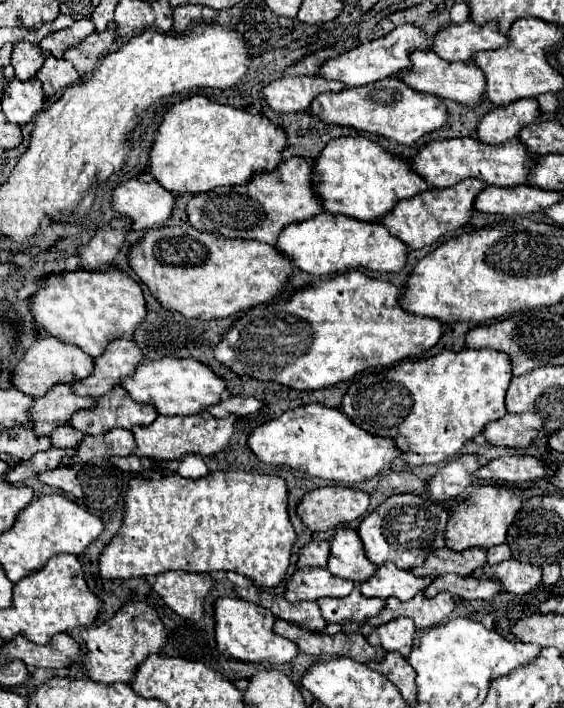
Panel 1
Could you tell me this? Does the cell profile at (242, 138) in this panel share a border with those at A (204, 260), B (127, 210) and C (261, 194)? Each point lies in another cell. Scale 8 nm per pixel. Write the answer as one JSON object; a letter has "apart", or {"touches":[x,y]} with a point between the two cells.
{"A":"apart","B":{"touches":[164,187]},"C":{"touches":[241,184]}}

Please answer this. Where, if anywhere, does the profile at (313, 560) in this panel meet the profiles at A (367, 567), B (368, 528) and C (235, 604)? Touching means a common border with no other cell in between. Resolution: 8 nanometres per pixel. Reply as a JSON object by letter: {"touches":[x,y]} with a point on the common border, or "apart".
{"A":{"touches":[329,554]},"B":"apart","C":"apart"}

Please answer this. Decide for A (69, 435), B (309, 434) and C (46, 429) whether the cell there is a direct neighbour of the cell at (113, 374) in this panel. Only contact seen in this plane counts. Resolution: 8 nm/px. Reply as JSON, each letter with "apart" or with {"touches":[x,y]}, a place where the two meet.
{"A":"apart","B":"apart","C":{"touches":[80,395]}}

